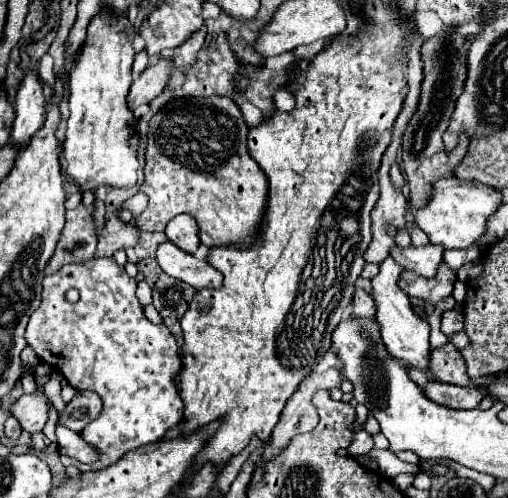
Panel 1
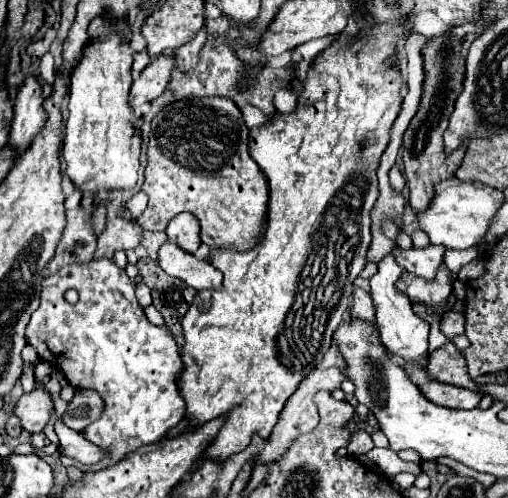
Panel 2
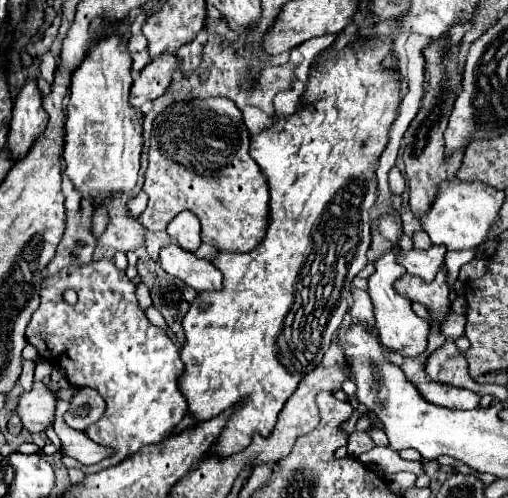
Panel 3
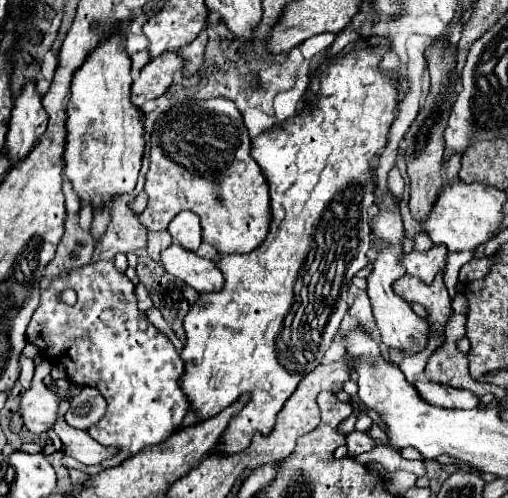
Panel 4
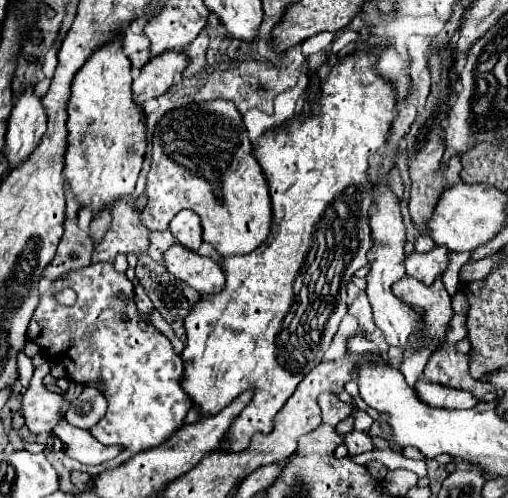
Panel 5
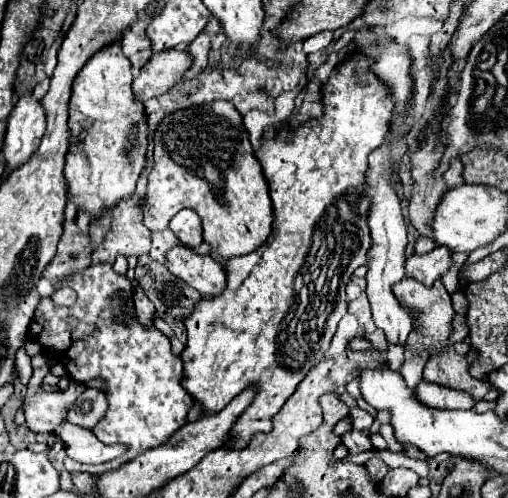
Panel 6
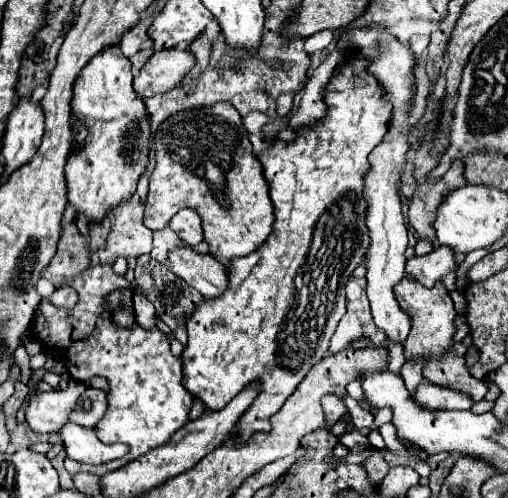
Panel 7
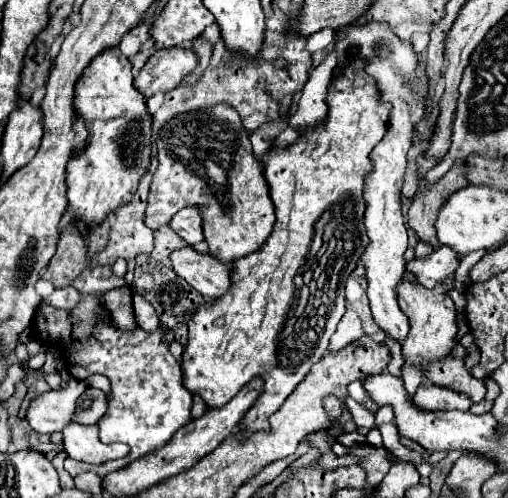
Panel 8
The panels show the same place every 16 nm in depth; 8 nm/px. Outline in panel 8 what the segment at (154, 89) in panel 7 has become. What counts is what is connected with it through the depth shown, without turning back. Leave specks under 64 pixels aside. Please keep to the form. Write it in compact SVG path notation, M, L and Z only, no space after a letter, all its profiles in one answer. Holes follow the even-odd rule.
M188 48L158 50L144 64L134 80L134 86L144 98L150 98L158 92L174 90L182 82L182 78L192 72L196 62L196 54Z

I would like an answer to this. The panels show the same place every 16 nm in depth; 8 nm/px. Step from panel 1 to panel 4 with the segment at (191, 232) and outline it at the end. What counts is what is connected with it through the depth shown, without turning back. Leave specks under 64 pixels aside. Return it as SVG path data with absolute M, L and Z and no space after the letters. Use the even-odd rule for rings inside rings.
M184 210L184 212L176 214L174 220L168 224L168 232L174 242L178 242L182 248L186 248L190 252L196 252L198 246L202 244L200 220L194 212Z

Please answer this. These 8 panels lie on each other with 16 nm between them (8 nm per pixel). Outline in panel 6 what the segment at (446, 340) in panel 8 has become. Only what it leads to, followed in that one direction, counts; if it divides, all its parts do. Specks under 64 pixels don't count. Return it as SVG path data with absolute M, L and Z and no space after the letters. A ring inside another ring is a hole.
M404 276L400 282L394 284L394 294L404 306L408 306L414 312L416 324L418 324L418 328L408 338L408 352L412 352L412 354L420 354L424 350L430 350L432 354L440 352L448 344L448 336L452 332L450 322L454 318L452 300L450 300L450 294L446 292L442 280L436 280L436 284L432 284L432 288L424 288L424 284L420 284L418 280Z

